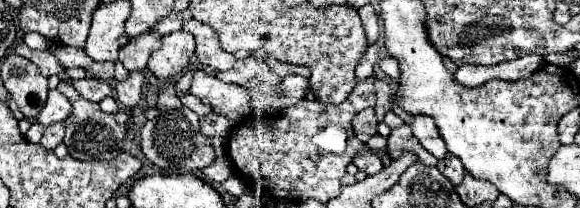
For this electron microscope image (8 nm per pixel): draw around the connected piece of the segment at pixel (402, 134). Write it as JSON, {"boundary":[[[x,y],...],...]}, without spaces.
{"boundary":[[[403,124],[403,126],[391,130],[391,134],[389,134],[389,138],[387,138],[387,148],[389,148],[389,152],[391,152],[393,158],[399,158],[399,154],[403,154],[403,152],[413,152],[413,154],[419,156],[419,160],[421,160],[423,164],[427,164],[427,166],[437,166],[437,158],[433,158],[433,154],[429,154],[429,152],[417,142],[417,138],[415,138],[413,132],[411,132],[411,126],[407,126],[407,124]]]}

